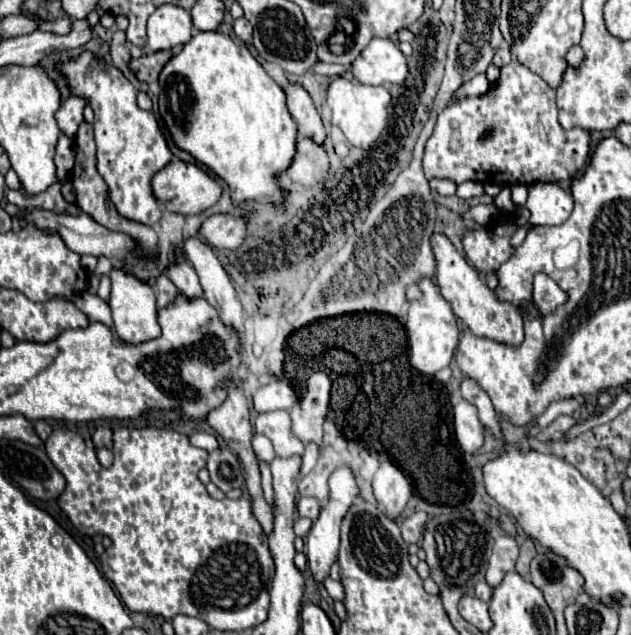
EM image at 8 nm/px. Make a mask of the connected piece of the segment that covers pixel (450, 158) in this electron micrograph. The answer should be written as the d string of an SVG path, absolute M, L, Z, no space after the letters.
M511 60L509 64L501 66L501 78L495 86L491 86L481 96L459 98L457 102L449 104L437 118L437 126L433 136L427 140L425 156L423 156L423 170L425 176L431 178L449 178L457 184L465 180L475 182L489 182L503 186L513 184L537 184L537 182L563 182L573 180L579 170L587 164L591 152L591 132L585 128L571 128L565 130L558 122L556 105L556 91L549 88L541 76Z

